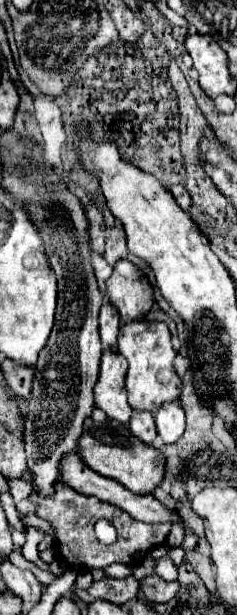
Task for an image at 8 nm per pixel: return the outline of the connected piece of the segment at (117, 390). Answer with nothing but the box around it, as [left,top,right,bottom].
[95,350,131,422]

